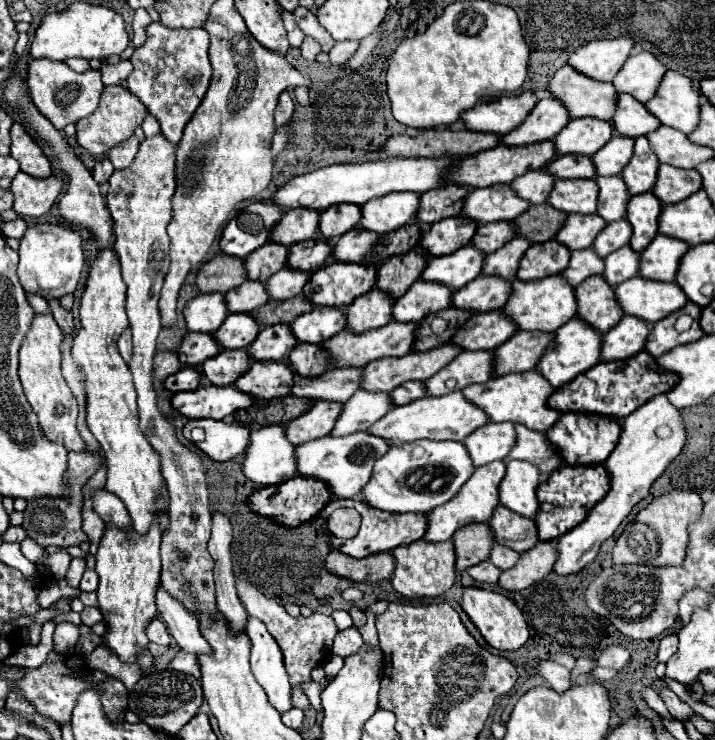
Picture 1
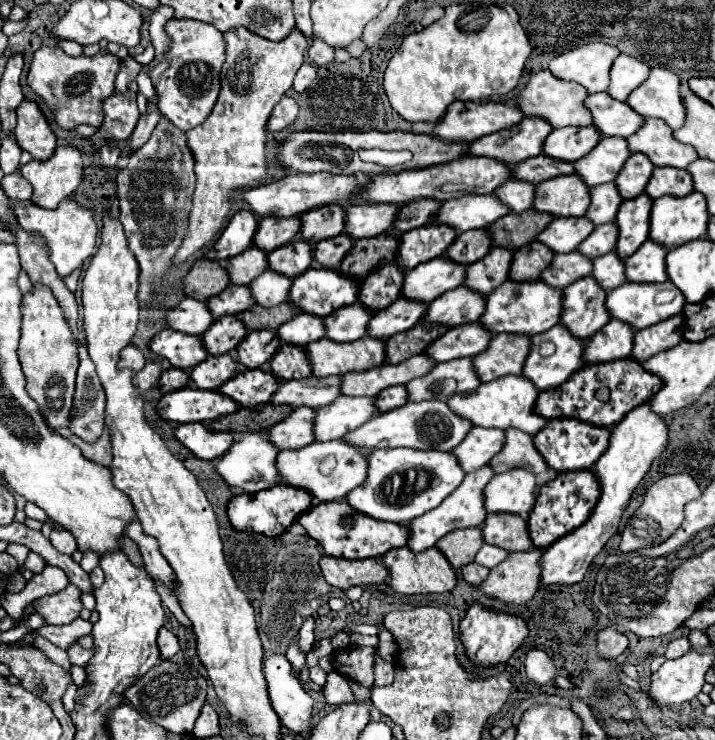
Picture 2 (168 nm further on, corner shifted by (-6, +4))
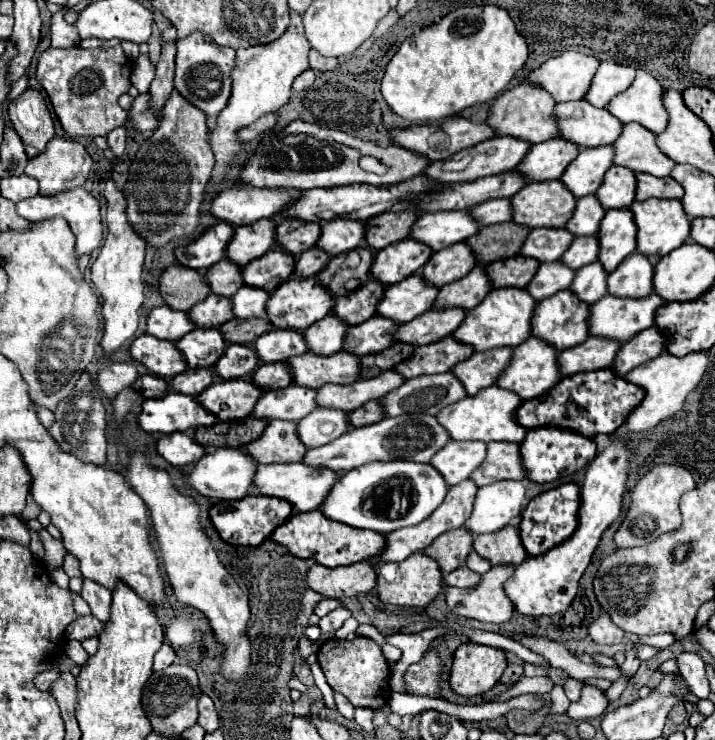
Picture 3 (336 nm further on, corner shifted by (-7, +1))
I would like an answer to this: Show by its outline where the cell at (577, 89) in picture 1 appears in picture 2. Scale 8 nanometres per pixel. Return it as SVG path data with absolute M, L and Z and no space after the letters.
M549 70L537 72L531 76L527 88L519 94L517 106L525 116L541 116L551 122L553 128L563 126L591 126L591 112L583 106L583 100L587 96L587 88L581 84L571 84L569 80L559 80L557 76L551 76Z

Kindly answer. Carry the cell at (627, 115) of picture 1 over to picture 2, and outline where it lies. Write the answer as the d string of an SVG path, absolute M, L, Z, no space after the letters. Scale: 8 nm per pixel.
M607 92L587 96L585 106L593 114L593 126L603 136L629 138L639 130L639 124L643 124L643 116L639 116L627 102L611 100Z

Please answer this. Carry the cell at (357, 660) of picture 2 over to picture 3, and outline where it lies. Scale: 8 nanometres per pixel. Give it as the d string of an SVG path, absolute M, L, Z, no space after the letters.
M354 637L354 639L328 639L318 649L318 663L326 675L328 685L342 693L354 707L368 707L380 709L390 699L390 667L382 649L368 637Z

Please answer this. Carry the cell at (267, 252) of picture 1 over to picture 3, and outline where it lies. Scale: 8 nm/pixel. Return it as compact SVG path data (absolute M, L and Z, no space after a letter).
M220 259L220 263L212 265L204 273L204 281L210 285L210 291L220 297L234 295L236 289L242 287L242 275L240 267L230 263L230 259Z

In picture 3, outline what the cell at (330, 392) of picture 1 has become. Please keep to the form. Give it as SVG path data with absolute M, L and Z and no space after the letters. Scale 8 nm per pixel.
M288 385L284 389L262 393L252 411L252 417L300 421L304 415L314 411L314 407L316 407L316 391L314 389Z

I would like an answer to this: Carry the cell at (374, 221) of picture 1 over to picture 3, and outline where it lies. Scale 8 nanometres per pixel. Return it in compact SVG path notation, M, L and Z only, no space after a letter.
M332 219L328 223L320 223L320 241L316 247L326 251L330 257L348 253L356 247L364 245L364 223L352 219Z

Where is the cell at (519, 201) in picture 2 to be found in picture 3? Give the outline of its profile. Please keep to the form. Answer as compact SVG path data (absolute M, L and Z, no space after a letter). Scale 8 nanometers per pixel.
M492 199L484 201L468 211L480 225L494 225L494 223L506 223L512 219L510 211L510 199Z

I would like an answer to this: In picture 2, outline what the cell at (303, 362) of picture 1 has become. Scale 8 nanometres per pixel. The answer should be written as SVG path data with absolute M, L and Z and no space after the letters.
M283 344L275 358L271 360L271 372L281 380L309 378L311 362L305 348L299 348L295 344Z

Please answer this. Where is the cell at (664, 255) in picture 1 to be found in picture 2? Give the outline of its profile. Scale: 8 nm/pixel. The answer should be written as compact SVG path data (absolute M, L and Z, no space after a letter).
M647 240L633 256L625 258L625 272L629 282L667 282L667 248Z

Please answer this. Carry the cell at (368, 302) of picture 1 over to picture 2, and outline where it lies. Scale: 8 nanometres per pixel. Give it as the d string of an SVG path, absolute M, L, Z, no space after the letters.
M359 304L343 306L325 318L327 338L335 342L353 342L367 334L367 320L375 312L367 312L367 308L359 308Z

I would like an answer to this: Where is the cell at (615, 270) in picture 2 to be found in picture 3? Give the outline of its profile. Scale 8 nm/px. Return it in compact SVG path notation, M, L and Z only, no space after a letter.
M598 261L596 263L588 263L588 267L580 267L576 271L574 281L570 285L570 291L580 301L592 305L600 297L606 295L606 279L608 279L608 273L604 271L604 267Z

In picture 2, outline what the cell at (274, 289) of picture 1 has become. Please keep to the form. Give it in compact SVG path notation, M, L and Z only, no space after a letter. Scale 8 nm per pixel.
M265 270L261 276L257 276L249 284L249 288L251 288L253 298L257 300L259 306L273 308L273 306L279 306L281 302L287 300L291 280L287 280L287 276L279 276L279 272Z

